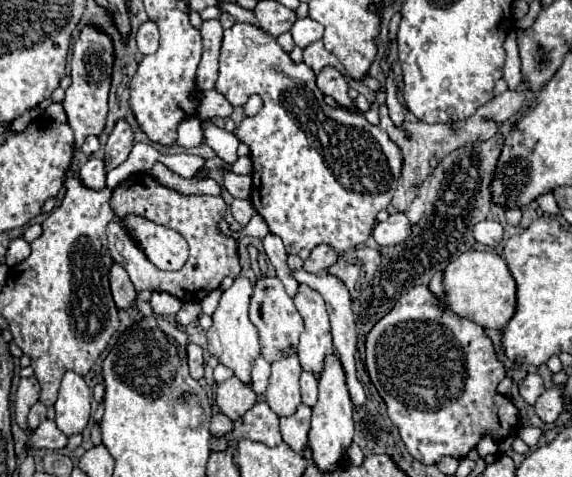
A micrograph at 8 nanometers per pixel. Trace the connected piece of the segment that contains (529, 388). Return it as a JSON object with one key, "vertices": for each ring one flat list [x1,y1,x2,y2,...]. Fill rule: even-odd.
{"vertices":[[527,375,521,383,519,383,519,393,521,397,529,403,529,405,535,405,537,397,543,393,543,383,541,383,541,377,539,375]]}

